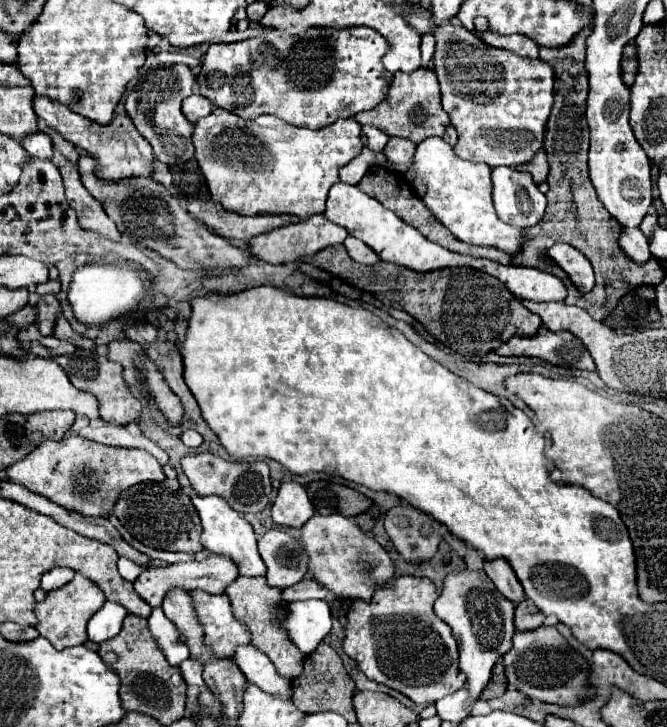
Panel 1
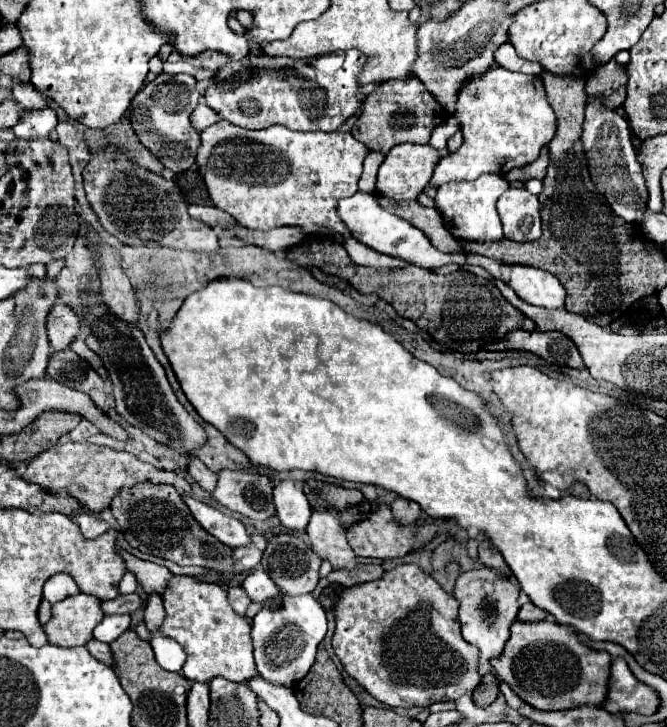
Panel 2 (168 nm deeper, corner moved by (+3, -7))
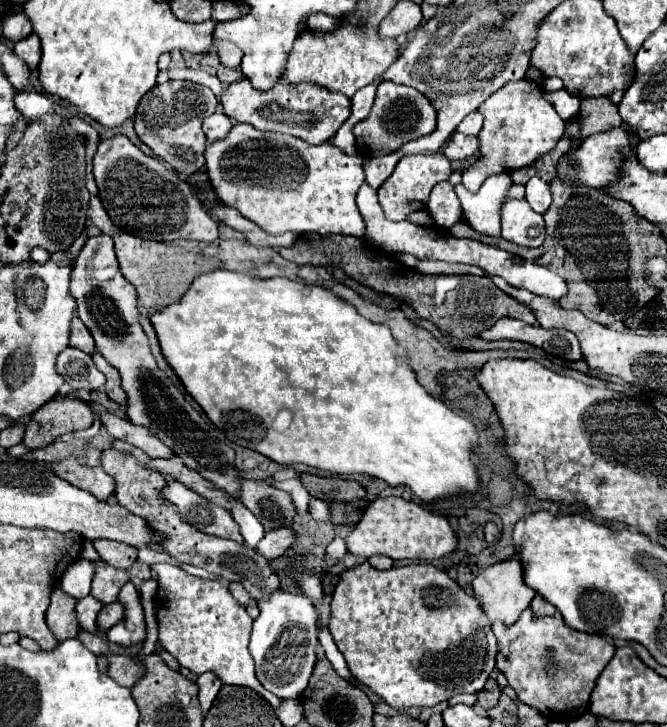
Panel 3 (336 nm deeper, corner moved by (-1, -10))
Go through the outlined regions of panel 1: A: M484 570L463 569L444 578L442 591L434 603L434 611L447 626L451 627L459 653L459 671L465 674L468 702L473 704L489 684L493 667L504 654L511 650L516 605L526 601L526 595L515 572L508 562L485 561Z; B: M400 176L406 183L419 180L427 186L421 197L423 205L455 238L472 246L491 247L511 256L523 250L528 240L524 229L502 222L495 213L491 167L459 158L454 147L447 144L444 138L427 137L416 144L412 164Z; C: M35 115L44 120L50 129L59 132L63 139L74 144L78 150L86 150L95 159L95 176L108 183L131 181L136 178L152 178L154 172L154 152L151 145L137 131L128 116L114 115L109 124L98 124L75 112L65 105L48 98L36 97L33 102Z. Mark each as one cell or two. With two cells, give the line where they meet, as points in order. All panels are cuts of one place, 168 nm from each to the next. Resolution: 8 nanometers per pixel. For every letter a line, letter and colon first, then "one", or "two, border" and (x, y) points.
A: two, border (484, 570), (495, 588), (515, 605)
B: one
C: one

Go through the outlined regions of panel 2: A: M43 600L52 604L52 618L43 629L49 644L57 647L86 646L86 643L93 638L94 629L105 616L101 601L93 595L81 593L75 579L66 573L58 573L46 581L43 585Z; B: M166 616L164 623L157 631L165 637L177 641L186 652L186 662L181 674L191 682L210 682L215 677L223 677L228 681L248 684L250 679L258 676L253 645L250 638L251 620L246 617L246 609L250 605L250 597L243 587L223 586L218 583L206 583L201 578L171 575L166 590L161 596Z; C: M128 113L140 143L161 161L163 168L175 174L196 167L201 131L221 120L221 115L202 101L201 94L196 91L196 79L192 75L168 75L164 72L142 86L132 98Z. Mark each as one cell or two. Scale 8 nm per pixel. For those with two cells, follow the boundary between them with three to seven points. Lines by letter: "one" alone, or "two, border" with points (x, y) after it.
A: two, border (80, 592), (66, 596), (52, 604)
B: two, border (226, 586), (227, 601), (241, 616), (245, 616)
C: two, border (201, 101), (195, 106), (189, 117), (191, 124), (200, 132)

